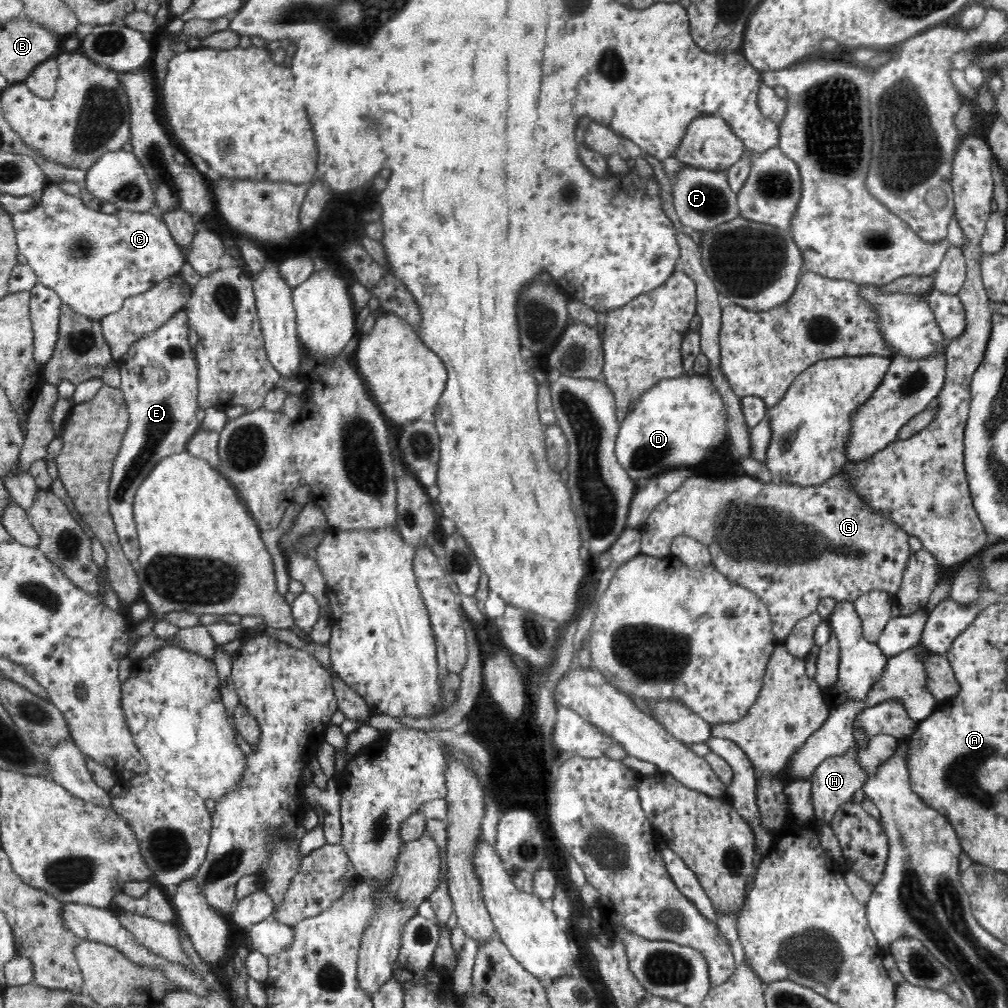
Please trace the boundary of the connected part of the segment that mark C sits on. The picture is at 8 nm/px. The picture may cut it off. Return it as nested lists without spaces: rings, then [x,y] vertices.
[[[51,182],[48,183],[45,190],[37,195],[37,197],[39,198],[38,204],[36,204],[34,208],[24,209],[12,215],[19,253],[24,254],[27,263],[34,269],[38,278],[38,283],[54,290],[64,305],[68,305],[70,309],[76,311],[76,313],[81,314],[82,316],[85,316],[86,318],[101,320],[101,318],[107,314],[120,311],[123,303],[128,297],[143,294],[144,292],[147,292],[146,290],[150,290],[150,288],[152,288],[157,282],[178,274],[182,265],[186,262],[186,254],[183,254],[178,243],[172,239],[170,230],[166,223],[164,223],[163,218],[152,211],[132,212],[130,210],[119,210],[116,214],[109,215],[86,207],[79,195],[72,196],[72,194],[66,194],[66,192],[64,192],[64,190],[60,187],[60,184],[52,184]]]

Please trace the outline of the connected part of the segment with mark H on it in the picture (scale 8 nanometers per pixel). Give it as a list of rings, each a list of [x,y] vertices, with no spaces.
[[[857,744],[852,746],[844,756],[830,756],[821,762],[810,776],[809,782],[812,784],[812,806],[814,807],[815,821],[830,824],[835,816],[835,812],[845,802],[852,801],[852,796],[856,790],[864,786],[868,780],[868,773],[862,771],[857,765],[855,756],[858,750]]]

